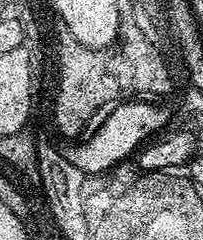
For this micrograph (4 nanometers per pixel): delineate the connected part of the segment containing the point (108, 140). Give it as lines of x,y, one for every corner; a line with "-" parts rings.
133,99
117,104
101,120
103,123
96,133
89,136
91,139
88,143
79,142
67,146
70,148
63,150
65,159
70,165
90,174
105,174
113,170
121,164
120,161
124,160
133,150
134,153
146,140
152,137
150,135
158,132
167,123
169,117
172,117
172,113
169,113
164,106
156,106
152,103
155,102

